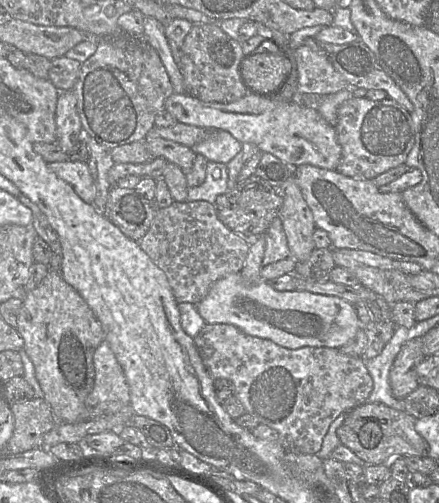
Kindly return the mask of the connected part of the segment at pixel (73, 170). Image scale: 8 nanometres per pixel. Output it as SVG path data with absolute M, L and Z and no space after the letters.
M72 161L48 164L59 178L69 183L76 194L86 203L93 204L96 197L96 186L90 173L88 162Z

